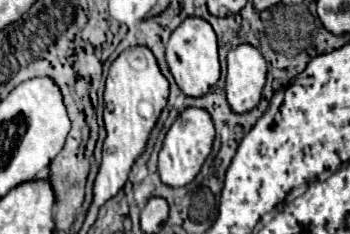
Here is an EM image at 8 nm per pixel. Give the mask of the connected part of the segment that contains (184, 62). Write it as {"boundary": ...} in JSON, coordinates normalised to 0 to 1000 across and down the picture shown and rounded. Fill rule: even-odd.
{"boundary":[[[537,73],[520,90],[497,141],[486,150],[474,201],[474,261],[491,329],[531,415],[583,415],[606,363],[629,338],[629,269],[623,269],[623,192],[611,124],[571,73]]]}

